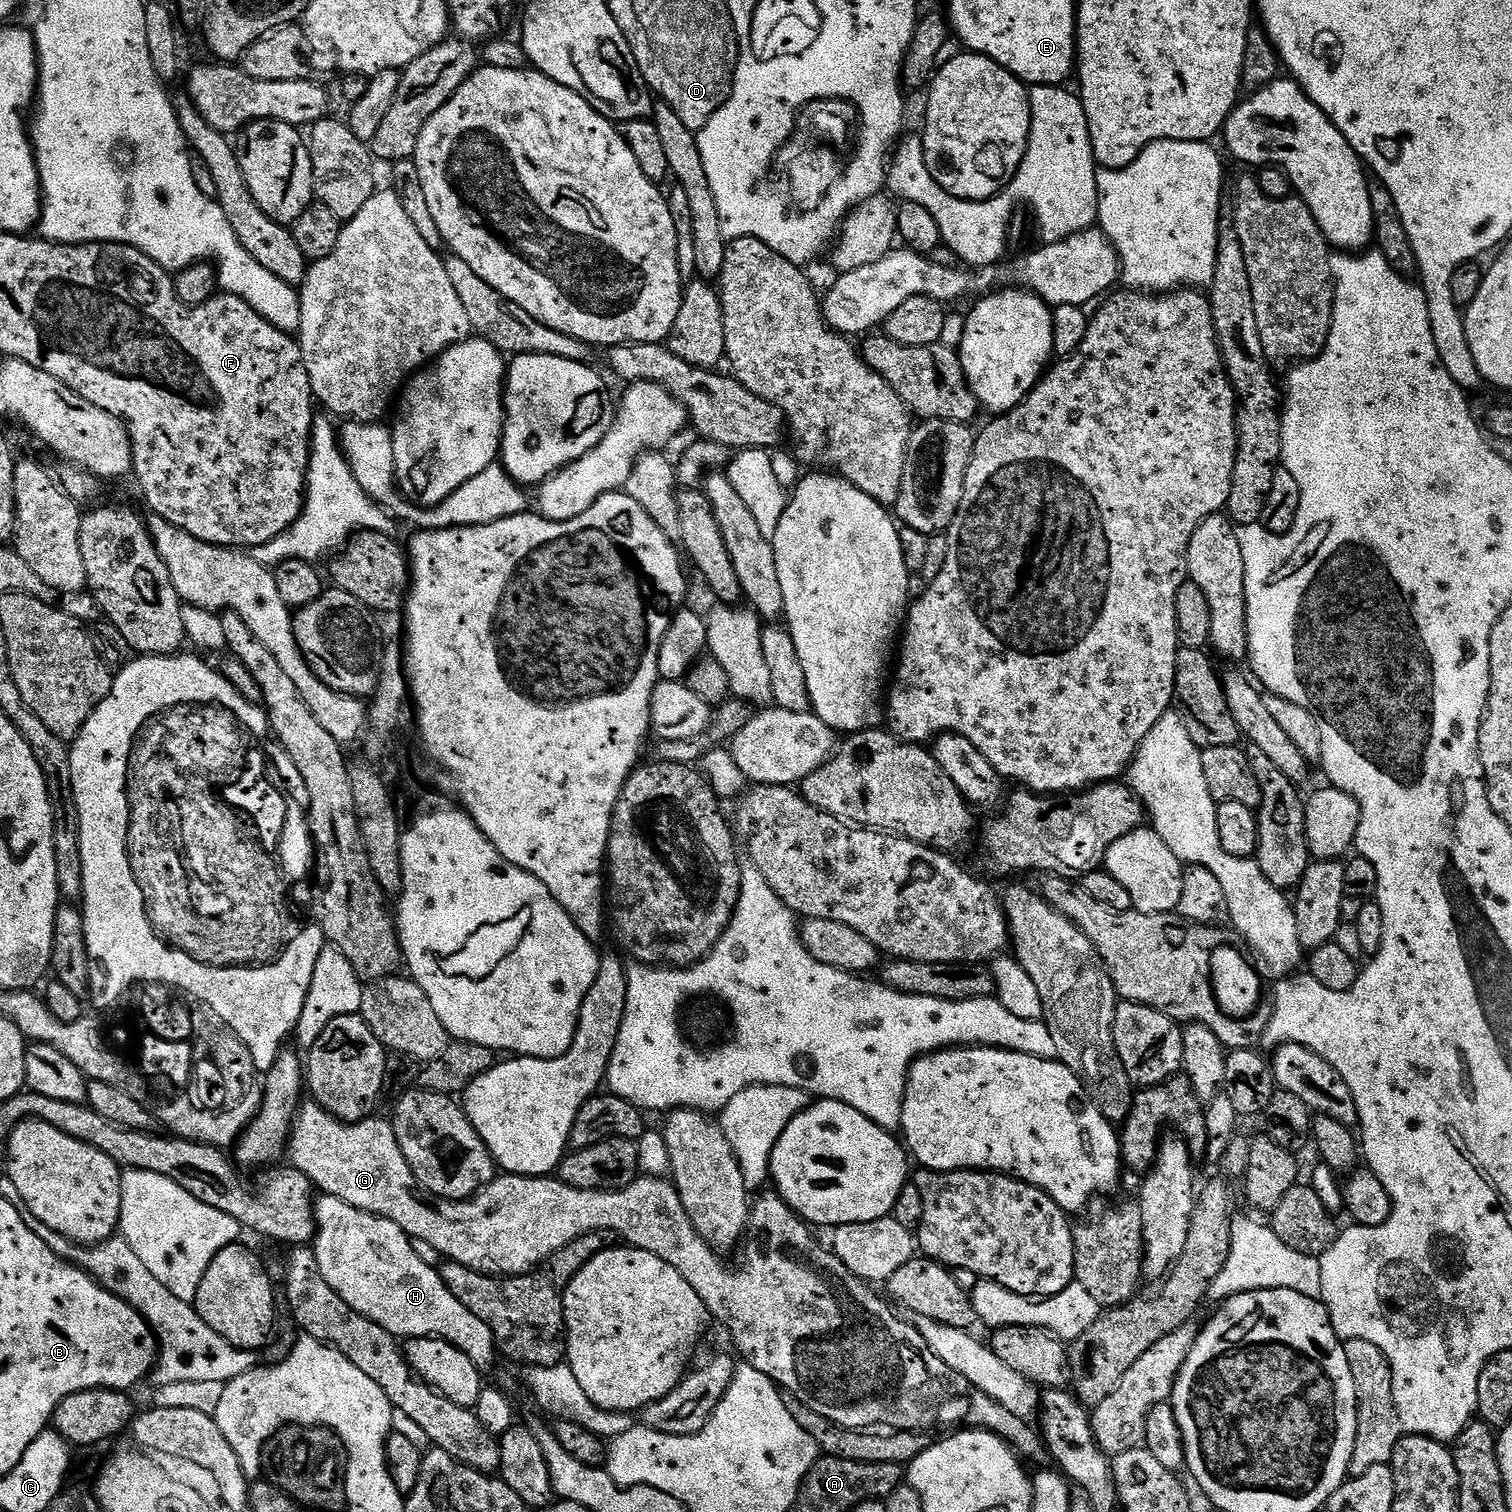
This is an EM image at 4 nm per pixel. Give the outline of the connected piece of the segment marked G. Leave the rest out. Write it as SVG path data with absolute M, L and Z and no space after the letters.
M305 1103L294 1117L286 1149L291 1167L306 1174L306 1178L310 1178L323 1195L333 1196L372 1216L394 1222L394 1226L401 1228L413 1241L449 1256L454 1263L469 1268L469 1273L484 1278L527 1277L527 1272L534 1271L539 1264L540 1267L547 1265L554 1253L579 1236L588 1232L615 1232L625 1245L646 1250L662 1258L662 1262L674 1266L674 1270L678 1270L678 1274L694 1286L694 1294L702 1298L709 1317L713 1321L721 1320L728 1327L737 1350L748 1359L745 1360L747 1367L768 1376L773 1385L794 1394L802 1406L814 1410L814 1414L822 1414L822 1418L835 1427L846 1428L852 1434L861 1430L920 1434L925 1431L923 1428L944 1427L948 1428L944 1430L952 1430L967 1425L969 1429L1000 1436L1021 1457L1045 1459L1046 1449L1041 1433L1031 1423L1010 1414L994 1398L973 1390L970 1382L956 1376L939 1361L930 1352L918 1328L892 1316L886 1305L879 1304L872 1293L875 1291L853 1272L846 1270L844 1263L825 1245L824 1249L812 1237L813 1229L775 1191L765 1191L765 1196L751 1205L750 1227L742 1244L744 1261L740 1264L740 1273L735 1276L701 1238L698 1230L694 1230L679 1194L667 1179L641 1175L617 1187L620 1188L617 1192L608 1192L575 1188L558 1178L547 1176L500 1174L471 1200L429 1198L418 1187L416 1176L398 1146L391 1123L387 1119L376 1119L343 1124L321 1104Z

